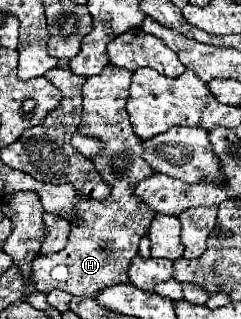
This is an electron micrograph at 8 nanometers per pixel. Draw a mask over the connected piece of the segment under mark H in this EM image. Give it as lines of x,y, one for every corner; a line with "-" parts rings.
111,65
111,67
105,67
105,71
101,71
99,75
89,77
83,85
83,115
81,115
81,123
79,123
79,133
91,135
101,141
101,151
97,155
93,155
91,161
93,161
97,173
111,187
111,195
105,201
95,201
95,199
87,199
87,197
79,199
79,203
75,205
75,219
71,221
71,233
69,233
67,247
57,251
55,255
39,255
33,261
31,277
35,279
35,287
41,293
49,293
51,289
61,289
73,296
92,298
105,287
111,287
117,283
131,283
127,277
127,269
129,269
133,257
137,255
141,237
147,235
149,225
151,225
153,217
157,215
143,199
139,199
135,195
137,183
141,179
147,179
149,175
155,175
157,171
153,167
149,167
149,163
143,159
143,145
141,145
143,141
135,135
135,131
129,123
127,109
125,109
125,103
129,101
131,77
133,77
133,71

